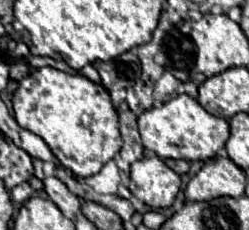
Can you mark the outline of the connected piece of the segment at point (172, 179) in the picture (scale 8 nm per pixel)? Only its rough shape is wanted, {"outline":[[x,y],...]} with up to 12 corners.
{"outline":[[162,159],[130,165],[130,191],[150,209],[170,207],[180,177]]}

